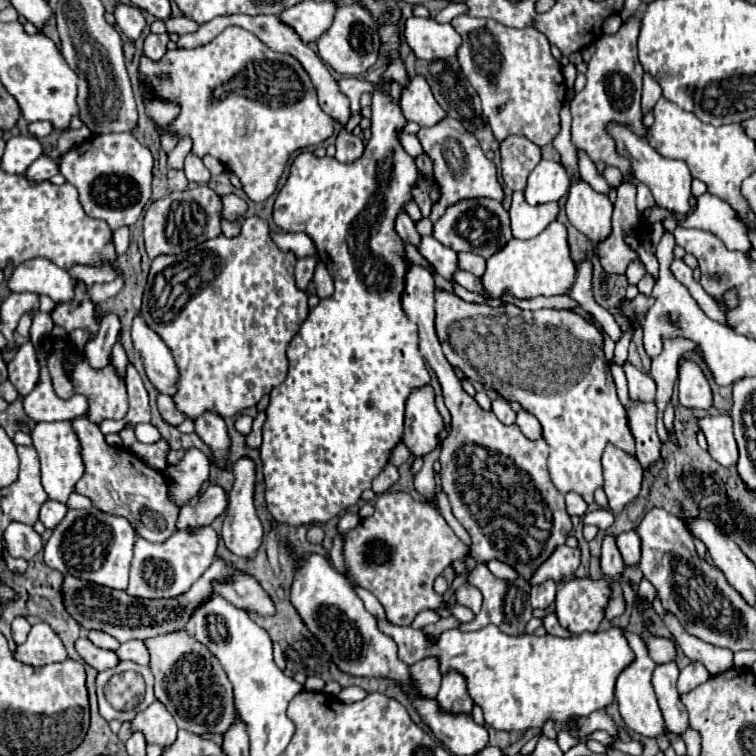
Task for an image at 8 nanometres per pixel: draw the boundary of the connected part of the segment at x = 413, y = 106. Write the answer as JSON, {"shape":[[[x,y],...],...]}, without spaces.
{"shape":[[[422,75],[410,77],[406,89],[402,89],[400,97],[402,113],[408,121],[416,121],[420,127],[432,127],[440,119],[446,117],[442,107],[436,103],[430,85]]]}

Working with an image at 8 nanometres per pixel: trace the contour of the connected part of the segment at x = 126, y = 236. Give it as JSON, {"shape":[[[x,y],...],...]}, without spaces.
{"shape":[[[122,227],[122,229],[116,229],[114,231],[114,247],[116,247],[116,253],[122,255],[128,251],[128,245],[130,245],[130,231],[128,227]]]}

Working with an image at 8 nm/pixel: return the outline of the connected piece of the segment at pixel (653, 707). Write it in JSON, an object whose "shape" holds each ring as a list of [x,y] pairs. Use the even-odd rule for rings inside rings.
{"shape":[[[624,631],[624,637],[628,639],[628,645],[630,649],[634,651],[634,661],[618,675],[616,679],[616,691],[614,691],[614,697],[618,701],[618,709],[620,709],[620,715],[626,723],[626,727],[630,727],[632,731],[644,735],[644,737],[658,737],[664,733],[664,719],[662,719],[662,713],[658,709],[658,703],[656,703],[656,695],[654,695],[654,689],[652,689],[652,683],[650,683],[650,677],[652,677],[652,669],[654,669],[654,661],[650,659],[650,655],[646,653],[646,645],[644,641],[632,633],[632,631]]]}

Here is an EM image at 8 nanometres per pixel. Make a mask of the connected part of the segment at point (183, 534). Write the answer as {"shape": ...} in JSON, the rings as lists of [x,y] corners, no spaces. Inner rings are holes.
{"shape":[[[212,527],[198,531],[178,531],[164,543],[152,543],[142,537],[136,539],[134,559],[130,569],[130,585],[126,593],[142,599],[170,599],[186,593],[194,581],[212,565],[216,557],[218,535]]]}

